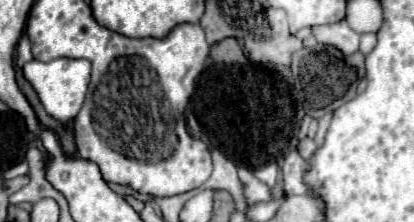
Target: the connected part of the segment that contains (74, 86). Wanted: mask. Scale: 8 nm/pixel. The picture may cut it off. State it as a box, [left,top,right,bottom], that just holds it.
[23,58,91,122]

